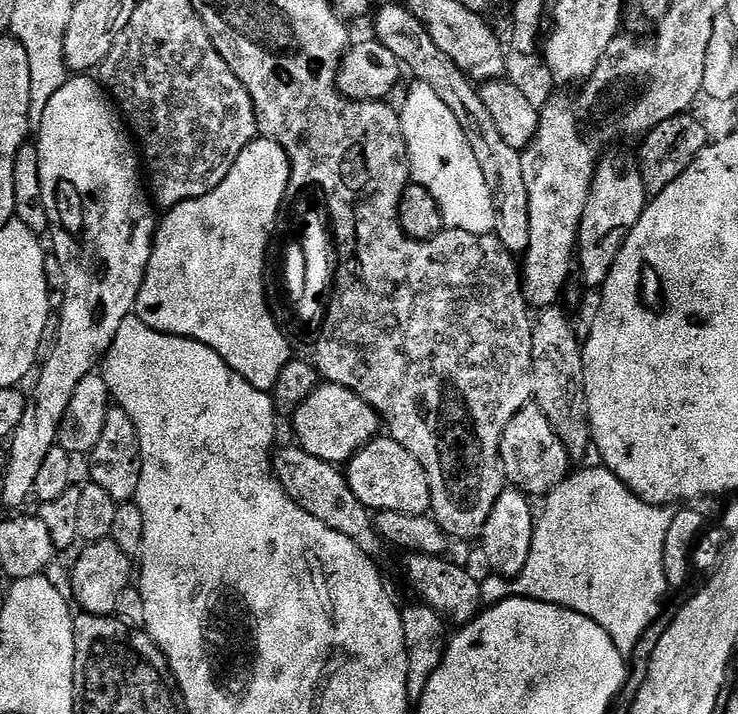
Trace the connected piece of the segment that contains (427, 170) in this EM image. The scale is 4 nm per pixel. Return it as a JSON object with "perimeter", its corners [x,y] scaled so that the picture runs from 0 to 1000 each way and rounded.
{"perimeter":[[[564,115],[547,140],[547,151],[541,153],[545,188],[553,206],[553,234],[556,246],[583,272],[588,272],[588,283],[599,294],[599,305],[608,321],[627,328],[636,325],[644,331],[660,331],[672,322],[672,290],[664,261],[659,255],[659,244],[653,244],[653,232],[648,232],[648,221],[642,221],[642,210],[637,210],[637,199],[631,199],[631,188],[626,188],[626,176],[621,176],[621,165],[615,165],[615,154],[583,126],[583,120]]]}

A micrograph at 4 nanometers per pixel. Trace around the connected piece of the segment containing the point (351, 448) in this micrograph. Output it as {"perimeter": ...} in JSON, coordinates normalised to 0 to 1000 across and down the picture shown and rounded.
{"perimeter":[[[443,535],[435,536],[420,557],[411,560],[394,583],[396,599],[401,604],[400,620],[412,627],[415,636],[457,653],[470,651],[485,630],[511,615],[514,605],[509,604],[518,599],[515,581],[495,560],[485,557],[485,552]]]}

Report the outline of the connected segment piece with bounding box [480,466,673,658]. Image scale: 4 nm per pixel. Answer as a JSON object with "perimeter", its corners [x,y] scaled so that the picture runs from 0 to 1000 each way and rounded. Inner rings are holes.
{"perimeter":[[[817,653],[791,655],[787,661],[776,660],[768,672],[763,672],[759,679],[749,683],[747,689],[736,696],[734,704],[737,704],[737,713],[733,717],[730,713],[729,721],[724,728],[721,763],[718,765],[718,779],[713,782],[713,793],[702,805],[692,810],[679,810],[671,804],[661,804],[659,810],[654,808],[650,812],[652,842],[657,847],[665,849],[673,840],[690,840],[692,835],[714,835],[718,840],[733,840],[741,846],[755,846],[763,852],[771,852],[794,866],[799,866],[805,871],[810,871],[810,877],[816,877],[816,882],[821,882],[821,888],[827,888],[827,899],[832,899],[836,910],[847,922],[855,920],[862,913],[862,906],[870,894],[870,888],[875,888],[878,878],[896,867],[894,845],[898,843],[900,833],[907,833],[908,829],[905,817],[902,815],[902,798],[900,797],[900,770],[902,746],[908,742],[912,713],[905,709],[878,706],[870,697],[864,697],[825,655]]]}

